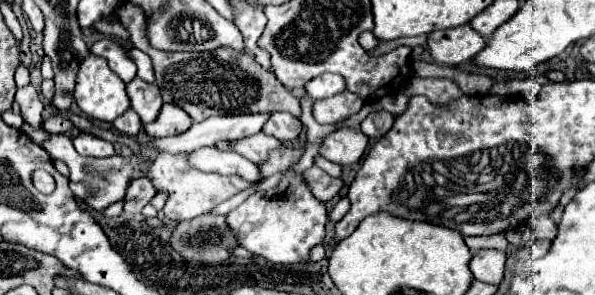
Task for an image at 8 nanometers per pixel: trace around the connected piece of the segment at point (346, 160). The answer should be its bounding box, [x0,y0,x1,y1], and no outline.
[319,127,367,165]

